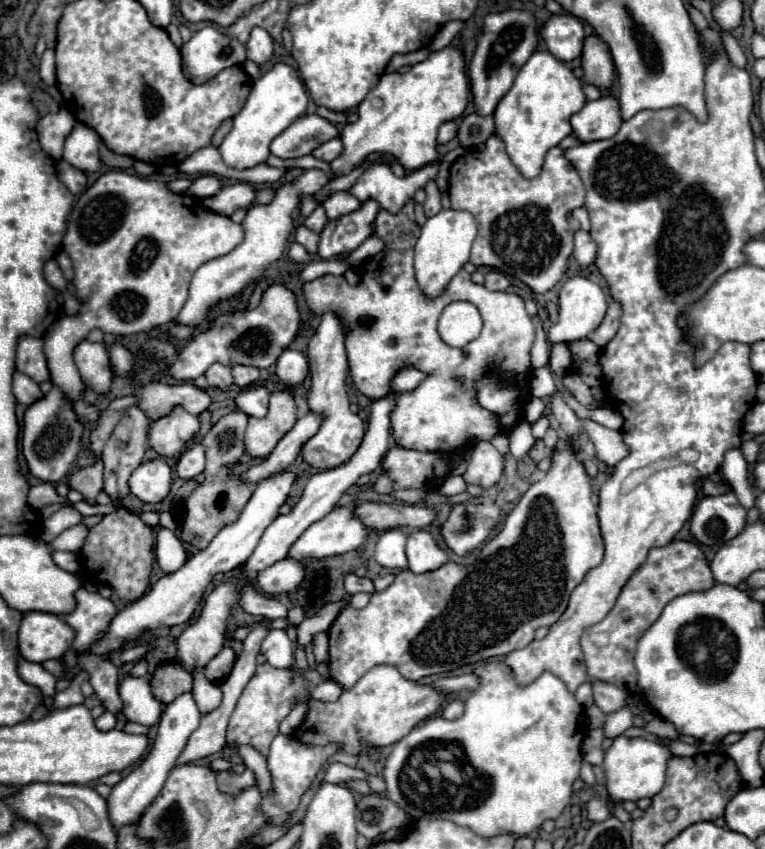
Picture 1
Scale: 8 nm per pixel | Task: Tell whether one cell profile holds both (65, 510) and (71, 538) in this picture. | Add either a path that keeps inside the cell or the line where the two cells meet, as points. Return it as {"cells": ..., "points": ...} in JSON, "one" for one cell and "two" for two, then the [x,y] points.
{"cells":"two","points":[[49,544],[66,529],[81,524]]}

